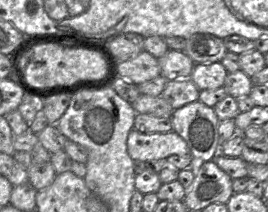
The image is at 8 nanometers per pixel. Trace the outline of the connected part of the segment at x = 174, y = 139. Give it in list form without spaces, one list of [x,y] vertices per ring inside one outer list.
[[[132,129],[128,134],[127,151],[134,161],[166,160],[171,155],[187,155],[190,149],[175,131],[142,133]]]

